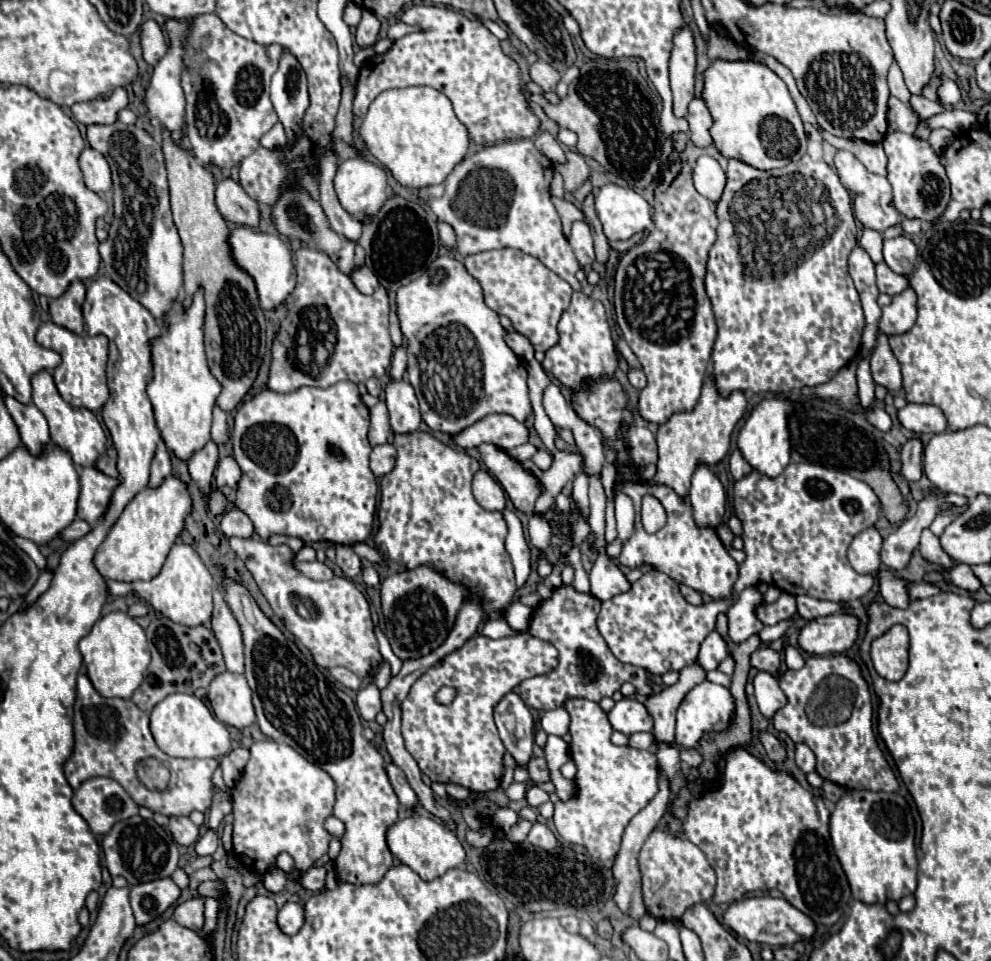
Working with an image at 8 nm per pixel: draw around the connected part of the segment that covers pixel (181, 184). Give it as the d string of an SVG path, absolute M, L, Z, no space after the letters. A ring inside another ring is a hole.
M168 133L162 137L164 157L170 183L170 205L174 223L184 247L184 299L182 307L192 303L196 287L204 289L206 317L204 317L204 335L206 335L206 357L208 367L216 381L222 385L222 393L216 405L230 413L242 397L252 387L260 363L266 355L266 319L258 303L256 287L250 275L240 271L230 259L226 245L228 227L216 209L214 203L214 177L200 165L186 149L178 147ZM224 327L224 337L222 337Z

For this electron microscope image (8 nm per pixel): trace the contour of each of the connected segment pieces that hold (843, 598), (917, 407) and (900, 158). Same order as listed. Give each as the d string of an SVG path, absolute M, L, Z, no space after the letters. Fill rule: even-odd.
M790 463L776 479L754 469L734 483L734 513L744 527L746 553L734 591L766 583L790 595L850 603L872 589L874 579L856 573L846 559L852 537L872 527L880 513L880 501L864 481L812 463Z
M908 403L904 409L898 411L900 423L914 431L914 433L944 433L948 429L948 423L944 419L944 413L936 405L922 405L922 403Z
M888 133L882 141L888 157L888 181L894 189L894 205L906 217L918 217L922 221L936 221L950 199L948 177L938 157L930 145L922 139L916 139L906 133Z

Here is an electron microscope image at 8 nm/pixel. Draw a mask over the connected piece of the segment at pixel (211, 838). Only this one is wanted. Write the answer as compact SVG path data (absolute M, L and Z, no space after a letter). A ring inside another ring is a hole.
M208 829L208 831L196 841L196 853L198 853L198 855L212 855L212 853L216 851L216 847L218 847L218 841L220 841L218 831Z

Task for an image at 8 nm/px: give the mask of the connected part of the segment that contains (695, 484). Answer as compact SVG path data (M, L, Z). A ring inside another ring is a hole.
M700 465L698 471L692 477L690 487L690 503L692 503L692 515L698 527L718 529L722 525L724 515L724 503L726 495L722 489L722 483L712 473L710 467Z

